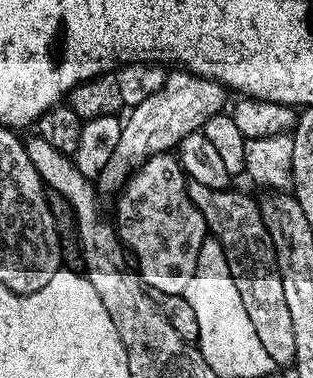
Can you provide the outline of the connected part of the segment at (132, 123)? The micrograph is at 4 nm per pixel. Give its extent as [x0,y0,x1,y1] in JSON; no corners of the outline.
[100,68,228,187]

